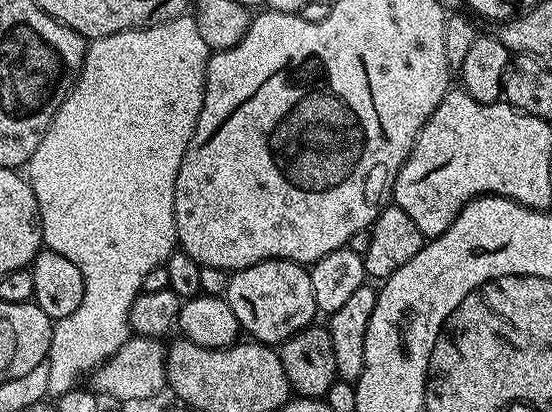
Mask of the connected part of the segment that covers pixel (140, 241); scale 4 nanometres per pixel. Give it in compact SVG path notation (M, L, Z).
M180 16L144 30L126 30L110 34L104 38L90 39L75 87L65 96L61 108L57 108L41 144L37 144L33 156L25 164L25 177L31 183L39 209L39 227L43 230L43 246L65 256L65 260L77 264L77 268L81 268L81 276L85 284L85 292L81 296L79 307L74 312L69 312L69 316L54 319L51 327L51 343L46 360L49 364L48 395L58 396L76 389L80 385L79 378L85 377L86 374L88 376L94 375L104 362L107 362L123 347L133 334L131 309L135 303L135 297L139 295L145 284L145 275L151 269L164 265L167 257L176 253L177 239L173 200L175 199L177 172L181 168L185 148L189 148L189 140L193 140L193 132L197 128L197 120L201 116L203 93L205 93L205 84L207 83L208 57L209 51L205 40L201 40L201 32L197 32L197 24L194 17L191 16Z

